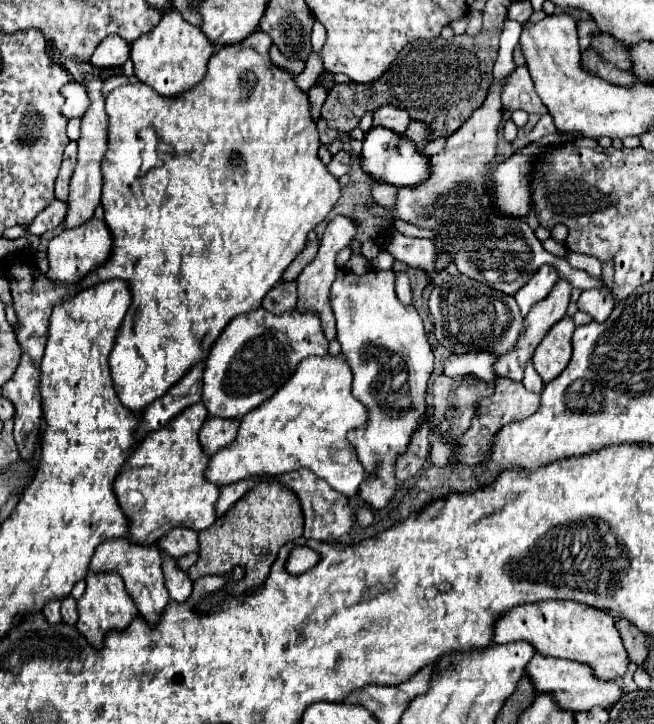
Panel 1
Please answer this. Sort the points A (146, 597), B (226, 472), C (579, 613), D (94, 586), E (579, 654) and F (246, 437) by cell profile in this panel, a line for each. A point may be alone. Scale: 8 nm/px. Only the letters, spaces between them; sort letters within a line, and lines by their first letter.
A
B F
C E
D

